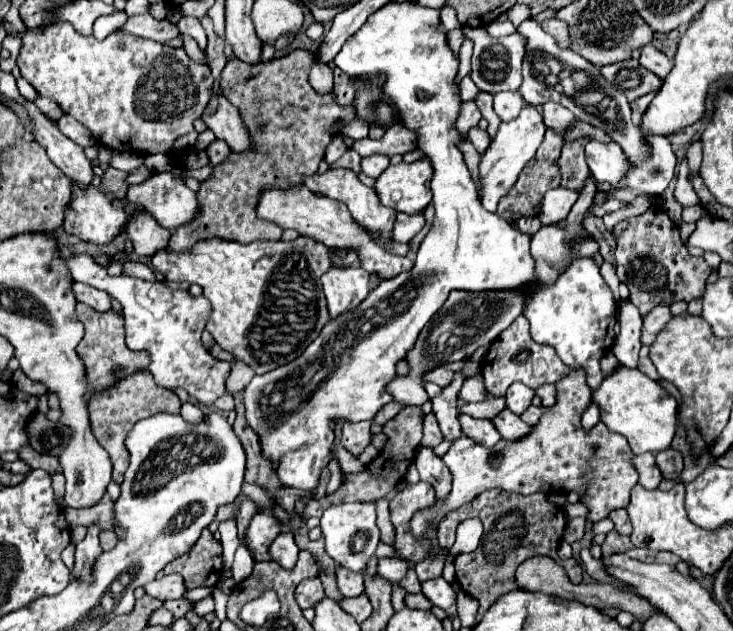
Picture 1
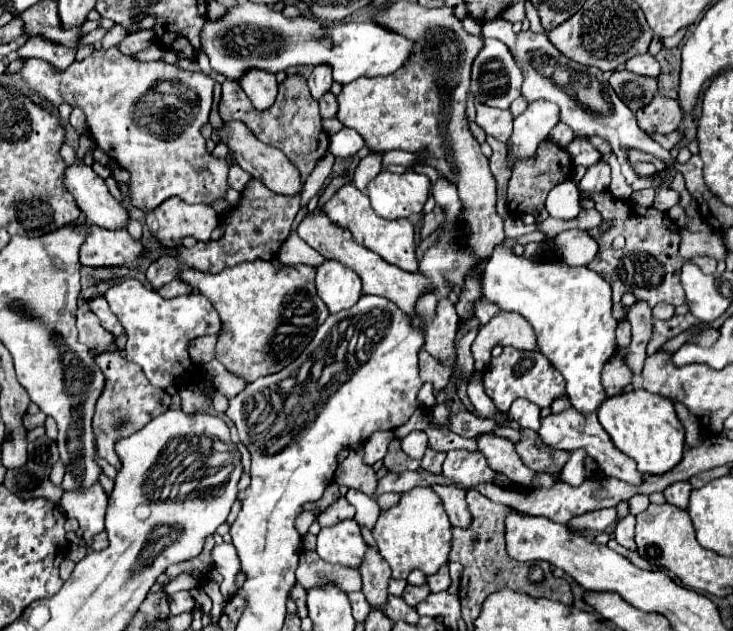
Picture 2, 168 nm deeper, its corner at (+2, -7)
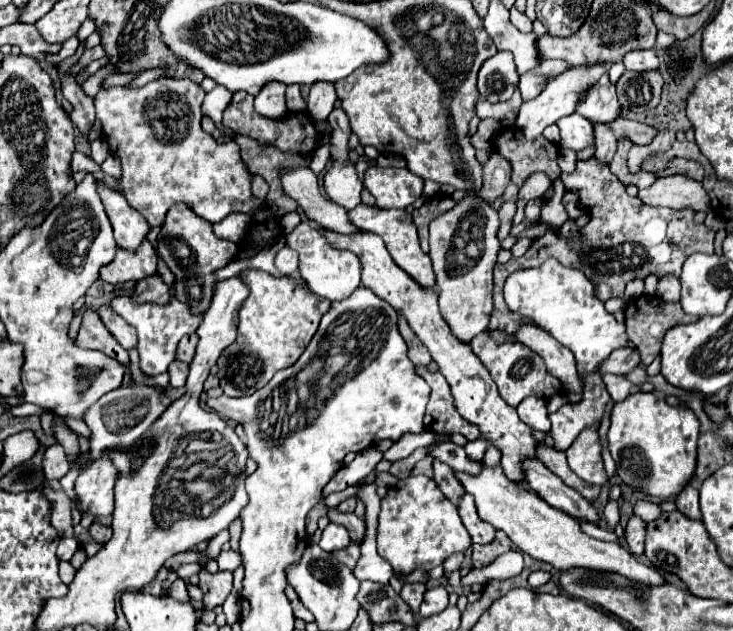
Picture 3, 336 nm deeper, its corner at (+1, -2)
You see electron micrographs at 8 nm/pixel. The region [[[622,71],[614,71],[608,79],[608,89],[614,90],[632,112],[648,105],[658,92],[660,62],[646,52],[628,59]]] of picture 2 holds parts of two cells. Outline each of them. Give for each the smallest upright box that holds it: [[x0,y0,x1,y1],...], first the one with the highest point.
[[624,52,661,78],[608,68,658,112]]

